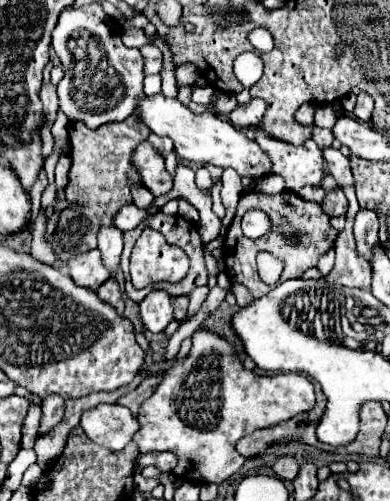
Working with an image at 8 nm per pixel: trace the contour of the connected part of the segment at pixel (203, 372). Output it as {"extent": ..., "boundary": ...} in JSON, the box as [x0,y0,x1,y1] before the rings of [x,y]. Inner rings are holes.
{"extent":[133,330,315,484],"boundary":[[[197,330],[193,334],[193,348],[187,358],[179,360],[171,370],[165,372],[163,384],[155,390],[155,394],[143,402],[139,408],[139,424],[141,428],[135,432],[133,442],[139,446],[141,454],[149,454],[155,450],[171,450],[179,456],[179,468],[175,468],[175,476],[193,482],[215,482],[221,484],[229,476],[233,476],[247,461],[235,450],[239,438],[255,432],[257,428],[267,428],[277,422],[289,420],[301,412],[311,410],[315,404],[313,384],[299,374],[273,374],[273,376],[257,376],[247,372],[241,360],[235,356],[235,350],[229,342],[221,340],[217,334],[207,330]],[[185,466],[191,466],[191,476],[185,476]]]}

